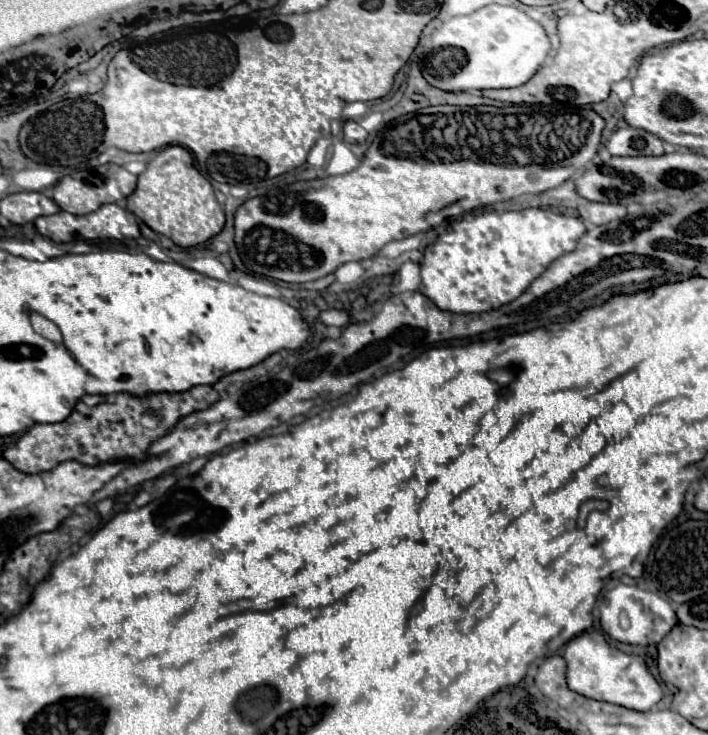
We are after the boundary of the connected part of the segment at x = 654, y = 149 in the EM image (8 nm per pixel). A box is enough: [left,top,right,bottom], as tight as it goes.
[607,128,663,156]

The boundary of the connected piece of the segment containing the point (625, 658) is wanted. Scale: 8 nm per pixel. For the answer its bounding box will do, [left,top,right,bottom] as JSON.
[563,632,663,712]

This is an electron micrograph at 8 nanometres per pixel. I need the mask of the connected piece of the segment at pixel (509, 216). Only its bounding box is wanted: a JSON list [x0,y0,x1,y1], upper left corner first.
[419,208,585,314]

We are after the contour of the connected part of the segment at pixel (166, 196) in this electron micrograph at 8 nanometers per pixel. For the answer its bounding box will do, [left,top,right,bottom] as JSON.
[127,146,225,248]

